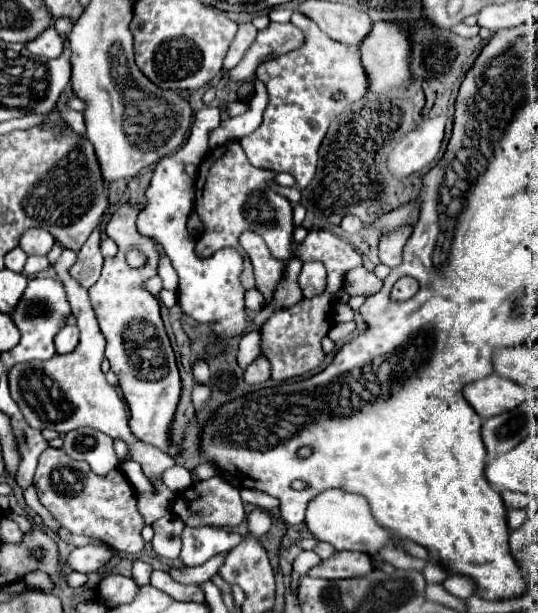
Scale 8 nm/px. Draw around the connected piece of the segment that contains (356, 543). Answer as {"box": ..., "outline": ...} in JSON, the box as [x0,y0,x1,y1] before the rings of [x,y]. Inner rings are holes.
{"box":[305,489,389,555],"outline":[[[327,489],[325,493],[319,493],[309,501],[307,505],[307,517],[305,517],[307,529],[317,537],[319,541],[331,543],[337,551],[349,549],[349,551],[361,551],[367,555],[377,555],[381,547],[389,543],[389,531],[375,523],[371,515],[371,507],[365,497],[347,493],[343,489]]]}

